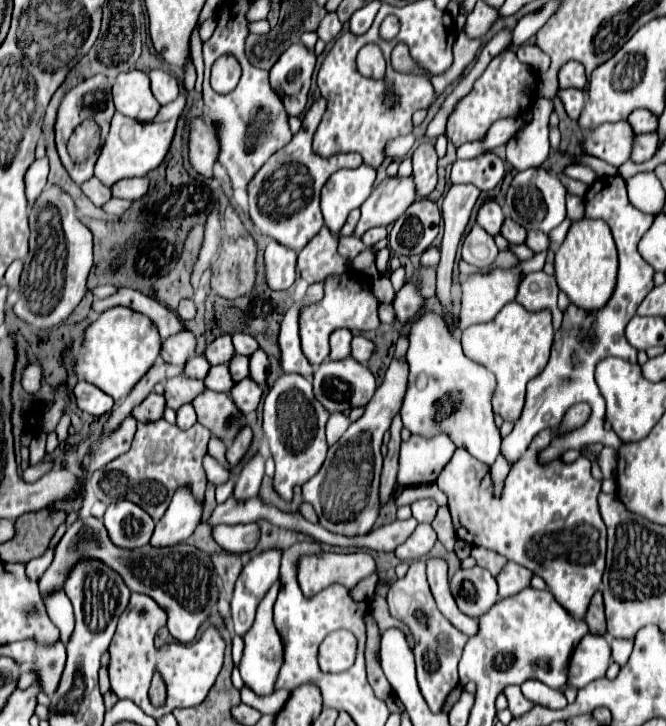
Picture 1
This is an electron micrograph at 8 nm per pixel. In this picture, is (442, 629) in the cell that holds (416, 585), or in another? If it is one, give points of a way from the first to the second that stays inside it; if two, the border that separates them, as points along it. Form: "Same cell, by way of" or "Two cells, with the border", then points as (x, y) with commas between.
Same cell, by way of (427, 610)

